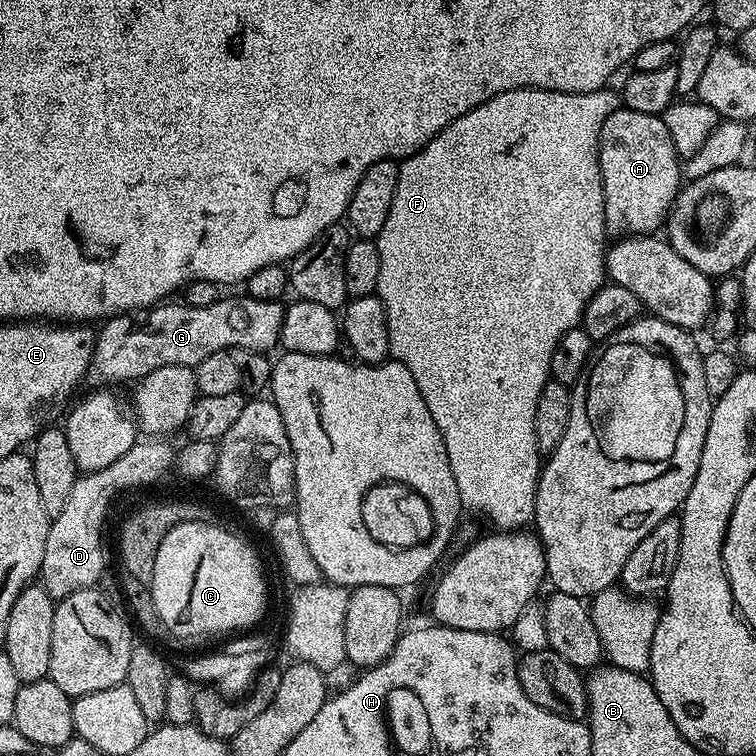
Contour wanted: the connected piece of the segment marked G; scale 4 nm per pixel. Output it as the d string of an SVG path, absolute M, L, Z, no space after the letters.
M241 294L241 296L232 296L229 300L223 300L223 298L217 298L211 302L205 302L201 305L194 304L191 302L185 302L185 304L168 304L172 302L161 302L151 309L147 313L148 316L148 328L136 328L132 332L132 316L128 314L121 314L105 319L103 323L99 325L98 331L96 332L96 349L92 355L92 365L88 367L87 379L93 380L93 385L100 386L116 386L112 384L118 384L122 380L132 380L131 382L139 381L141 378L149 376L154 370L158 370L162 366L167 364L181 364L190 369L195 369L198 362L202 362L202 358L207 358L208 355L214 354L215 352L222 352L225 350L231 350L234 348L249 348L255 352L267 353L268 348L276 348L280 343L280 331L282 330L282 322L284 321L284 310L285 305L280 300L259 300L253 296L247 294Z

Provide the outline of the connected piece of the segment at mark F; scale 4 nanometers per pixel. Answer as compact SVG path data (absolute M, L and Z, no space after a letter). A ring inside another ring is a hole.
M605 86L598 89L597 92L574 94L573 92L551 92L545 88L519 88L518 90L498 94L486 102L482 102L474 110L462 114L462 118L450 122L450 126L443 128L422 150L418 150L412 156L405 156L403 160L399 161L400 173L398 174L398 186L394 190L394 202L390 202L390 214L386 214L386 222L382 222L382 230L379 236L375 237L378 246L378 258L382 262L382 270L378 270L378 286L375 295L379 296L380 301L383 302L388 315L388 333L390 334L388 351L391 359L404 364L406 370L410 370L410 374L414 374L414 382L418 382L418 390L446 442L446 458L450 458L450 470L454 470L454 482L458 482L461 505L465 509L473 508L474 511L481 512L482 515L489 516L492 520L497 520L500 526L528 526L533 523L536 515L536 482L540 478L542 467L542 453L536 444L536 435L534 434L534 406L538 406L538 394L542 394L542 390L547 386L552 375L552 355L562 338L562 334L566 334L566 330L577 327L583 321L584 307L588 305L588 299L601 288L606 280L604 271L606 225L604 222L604 187L602 186L602 174L600 173L600 131L606 122L606 118L610 118L610 114L621 107L622 104L621 93L619 91L611 92L610 89L611 87ZM468 288L485 288L488 291L484 300L486 303L492 304L493 314L500 319L500 332L464 332L472 324L471 318L464 313L468 308Z

